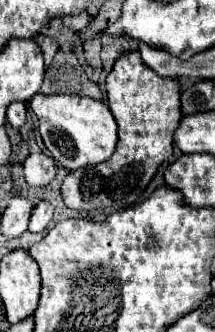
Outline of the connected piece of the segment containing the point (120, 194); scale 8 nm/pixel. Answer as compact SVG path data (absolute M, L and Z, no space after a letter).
M124 51L106 79L110 111L118 123L118 145L114 155L94 167L72 171L64 177L62 199L70 209L126 207L146 189L162 161L172 155L172 133L180 125L180 81L160 77L142 59L140 51Z

